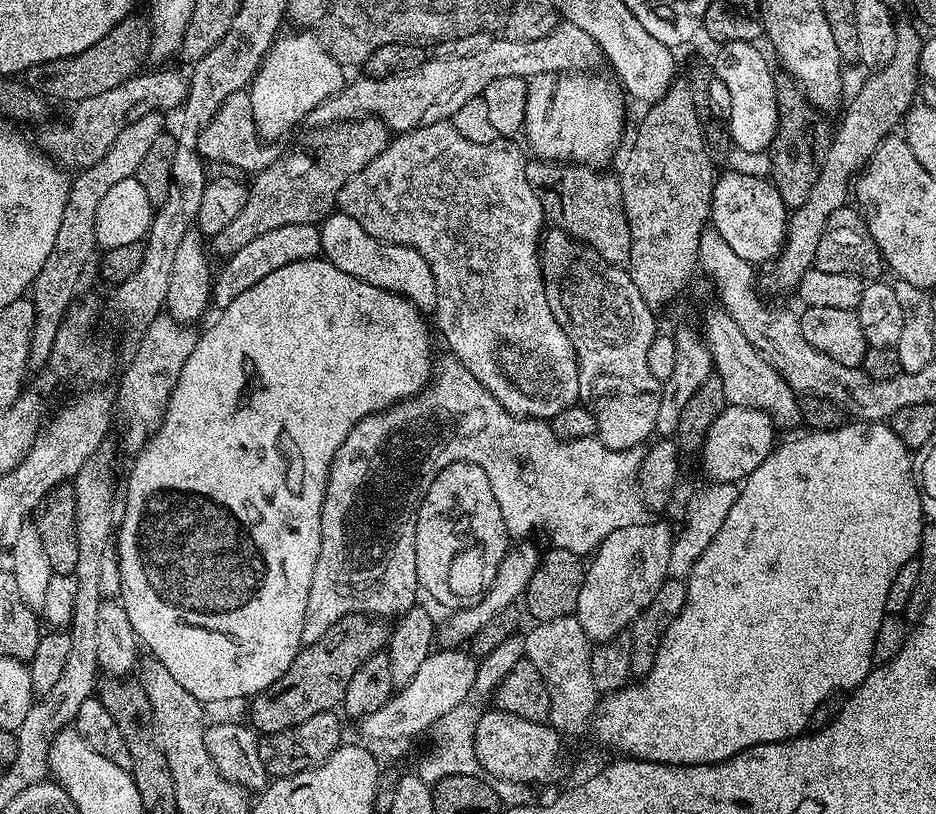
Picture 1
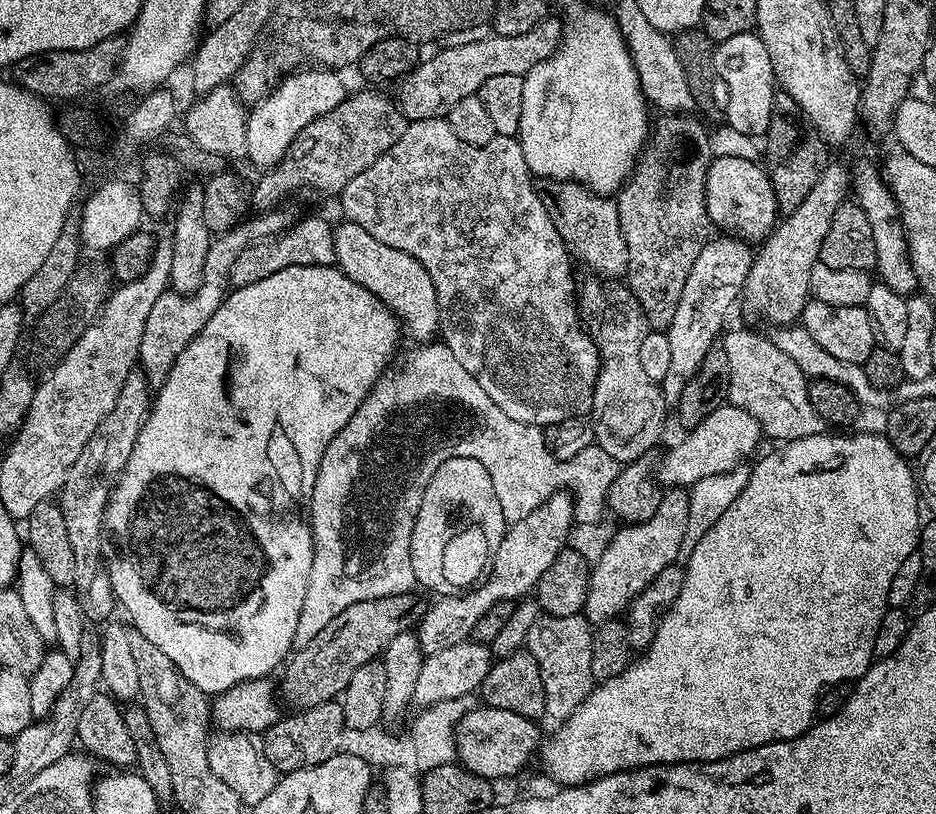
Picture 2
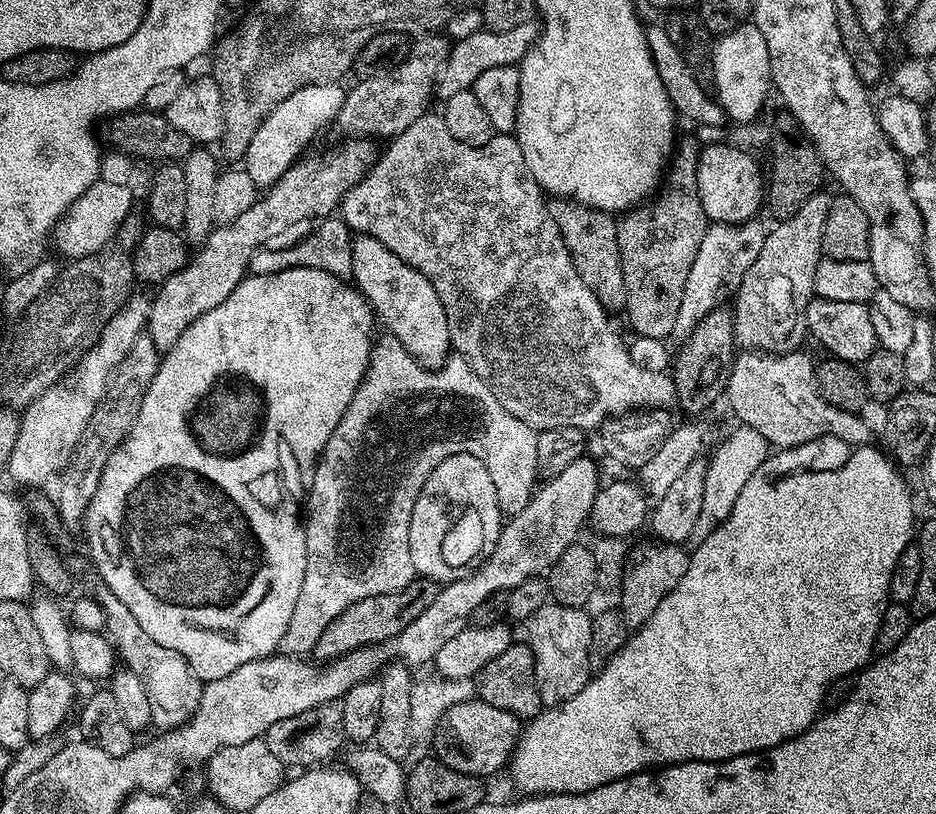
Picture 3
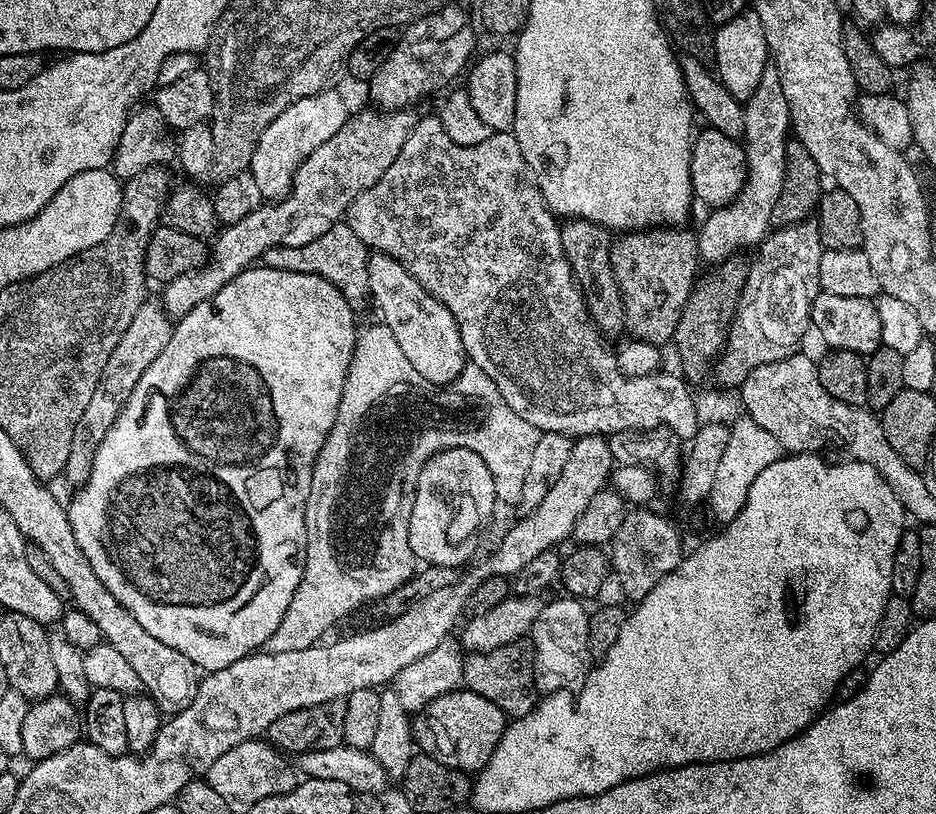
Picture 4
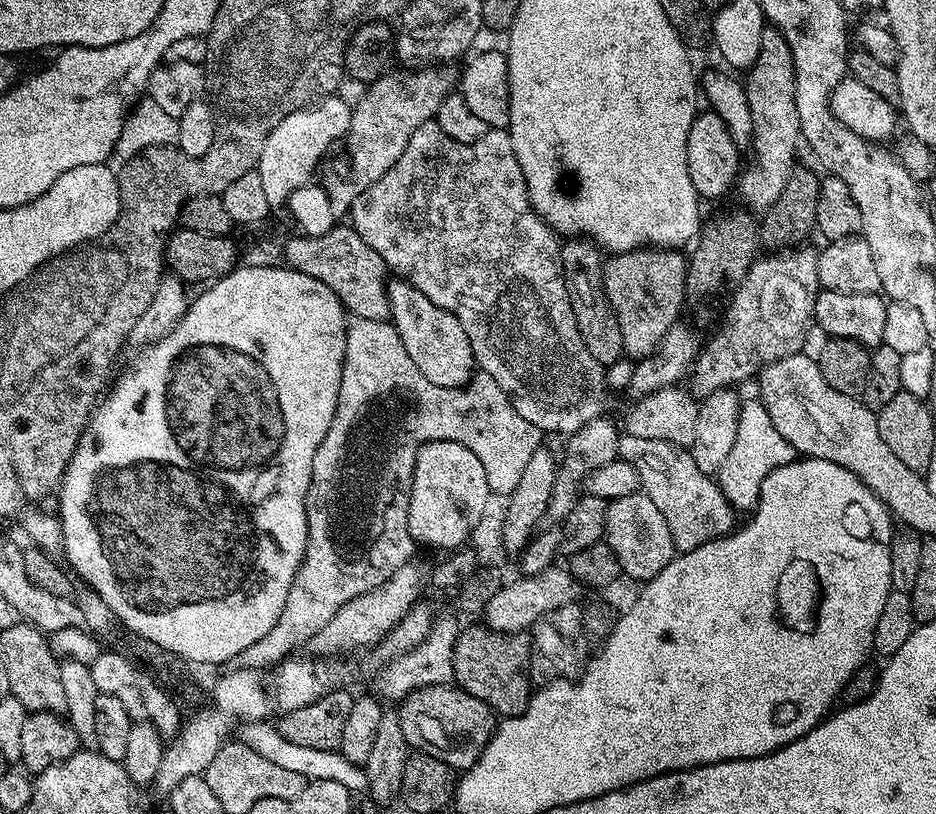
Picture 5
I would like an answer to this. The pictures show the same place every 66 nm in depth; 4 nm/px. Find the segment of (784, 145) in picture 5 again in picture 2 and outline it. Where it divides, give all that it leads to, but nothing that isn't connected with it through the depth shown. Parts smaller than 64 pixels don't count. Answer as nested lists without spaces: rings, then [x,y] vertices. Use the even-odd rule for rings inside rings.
[[[720,234],[709,239],[708,244],[702,246],[702,254],[694,258],[694,266],[682,289],[682,298],[678,298],[678,310],[674,310],[674,322],[666,330],[670,340],[671,361],[670,370],[662,381],[662,391],[665,402],[670,406],[675,406],[680,400],[682,390],[686,390],[698,366],[702,366],[702,358],[713,351],[712,342],[721,335],[728,311],[735,306],[736,300],[738,304],[741,299],[754,255],[753,249],[748,248],[751,248],[749,241]]]

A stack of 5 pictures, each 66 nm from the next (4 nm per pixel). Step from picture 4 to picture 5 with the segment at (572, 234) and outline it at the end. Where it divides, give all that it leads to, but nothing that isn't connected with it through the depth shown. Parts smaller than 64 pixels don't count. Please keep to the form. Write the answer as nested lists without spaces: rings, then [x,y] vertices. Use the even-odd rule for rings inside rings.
[[[568,238],[560,246],[560,264],[564,268],[566,290],[570,294],[570,306],[574,306],[574,322],[578,322],[578,334],[586,342],[586,350],[602,366],[614,363],[624,356],[622,330],[618,330],[618,318],[606,298],[604,266],[601,249],[587,238]]]

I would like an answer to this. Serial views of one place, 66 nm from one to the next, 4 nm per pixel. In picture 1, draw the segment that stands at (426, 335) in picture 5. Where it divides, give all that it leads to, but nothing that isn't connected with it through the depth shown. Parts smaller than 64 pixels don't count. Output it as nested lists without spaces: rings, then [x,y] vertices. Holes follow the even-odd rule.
[[[339,210],[329,212],[319,225],[319,230],[323,259],[338,266],[338,270],[362,282],[370,282],[370,286],[378,286],[387,292],[405,296],[412,305],[425,314],[435,309],[434,274],[430,270],[430,262],[426,262],[426,258],[422,258],[418,250],[401,244],[388,244],[384,240],[366,234],[366,230],[362,230],[362,226],[354,222],[354,218]]]

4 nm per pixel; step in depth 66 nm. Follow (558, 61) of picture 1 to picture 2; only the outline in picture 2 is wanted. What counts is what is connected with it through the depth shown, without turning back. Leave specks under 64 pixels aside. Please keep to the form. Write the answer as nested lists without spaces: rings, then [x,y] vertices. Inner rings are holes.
[[[546,18],[542,22],[538,22],[538,26],[534,26],[534,30],[530,30],[526,34],[514,34],[513,36],[487,34],[480,40],[468,38],[464,40],[465,44],[456,44],[453,48],[444,48],[433,60],[425,59],[417,64],[398,84],[400,85],[401,100],[399,100],[399,103],[402,105],[405,121],[447,117],[448,111],[458,102],[462,102],[462,98],[477,95],[482,82],[486,82],[486,78],[494,78],[494,74],[525,76],[535,64],[556,55],[556,48],[560,44],[560,39],[564,37],[564,29],[559,19],[557,21],[552,19]]]

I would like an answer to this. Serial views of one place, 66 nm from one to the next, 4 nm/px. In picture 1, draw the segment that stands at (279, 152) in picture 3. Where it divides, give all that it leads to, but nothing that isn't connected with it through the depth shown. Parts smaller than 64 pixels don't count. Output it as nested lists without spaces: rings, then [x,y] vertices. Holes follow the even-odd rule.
[[[291,30],[277,35],[268,48],[264,60],[261,61],[256,74],[252,78],[248,97],[252,103],[254,122],[260,135],[265,141],[276,142],[279,136],[284,136],[295,124],[304,124],[308,115],[315,110],[319,104],[329,100],[335,92],[339,92],[346,83],[344,77],[345,69],[333,58],[331,52],[322,46],[322,42],[313,32],[307,30]]]

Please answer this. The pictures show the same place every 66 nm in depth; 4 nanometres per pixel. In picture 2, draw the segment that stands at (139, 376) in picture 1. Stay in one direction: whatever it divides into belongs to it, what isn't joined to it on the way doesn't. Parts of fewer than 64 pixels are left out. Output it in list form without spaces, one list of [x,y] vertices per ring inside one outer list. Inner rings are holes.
[[[284,211],[261,212],[253,215],[253,220],[245,219],[229,232],[219,233],[213,239],[210,250],[206,250],[206,266],[202,270],[200,285],[187,294],[171,290],[163,292],[158,302],[154,302],[154,307],[146,318],[146,330],[142,330],[142,346],[138,361],[149,385],[163,385],[174,362],[178,362],[178,354],[182,354],[182,350],[186,350],[186,346],[195,341],[198,333],[206,326],[206,322],[210,322],[214,310],[218,310],[218,306],[226,303],[230,291],[228,283],[230,270],[233,269],[238,254],[242,254],[242,250],[246,250],[255,240],[280,235],[293,223],[294,216]]]

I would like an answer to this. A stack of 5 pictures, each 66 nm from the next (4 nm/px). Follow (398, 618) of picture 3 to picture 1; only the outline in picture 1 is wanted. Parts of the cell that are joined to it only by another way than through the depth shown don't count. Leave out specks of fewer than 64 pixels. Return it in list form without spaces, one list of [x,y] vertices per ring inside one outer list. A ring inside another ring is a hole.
[[[365,613],[346,615],[334,626],[330,626],[318,642],[303,645],[290,670],[286,670],[286,674],[282,674],[282,678],[278,678],[278,682],[271,684],[265,692],[259,692],[257,696],[251,697],[249,704],[252,705],[248,708],[249,718],[247,717],[251,727],[260,734],[281,732],[290,726],[298,726],[298,722],[306,722],[306,718],[314,718],[314,714],[339,709],[344,702],[346,686],[350,686],[350,678],[354,678],[354,670],[358,670],[358,666],[362,666],[366,658],[370,658],[385,647],[388,630],[381,624],[381,621],[371,620]]]

